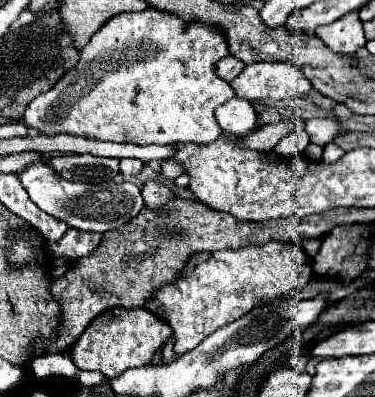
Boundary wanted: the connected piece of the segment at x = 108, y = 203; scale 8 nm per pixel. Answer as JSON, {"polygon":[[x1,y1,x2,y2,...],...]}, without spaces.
{"polygon":[[39,159,31,165,25,167,25,171,19,173,19,179,29,193,31,201,43,209,45,213,65,221,69,227,79,229,79,231,97,231,105,233,109,229,117,229,131,221,143,207,143,197,141,191,135,183,123,181,105,181,98,184,71,183,63,181,49,165,45,159]]}

